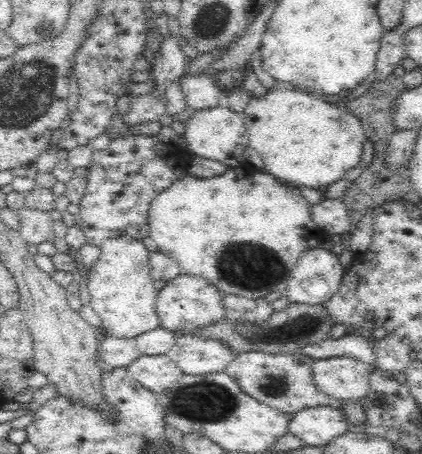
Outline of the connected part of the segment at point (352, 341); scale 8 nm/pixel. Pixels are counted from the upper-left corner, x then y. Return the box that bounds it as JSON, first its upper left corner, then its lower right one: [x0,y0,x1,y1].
[301,333,376,368]

